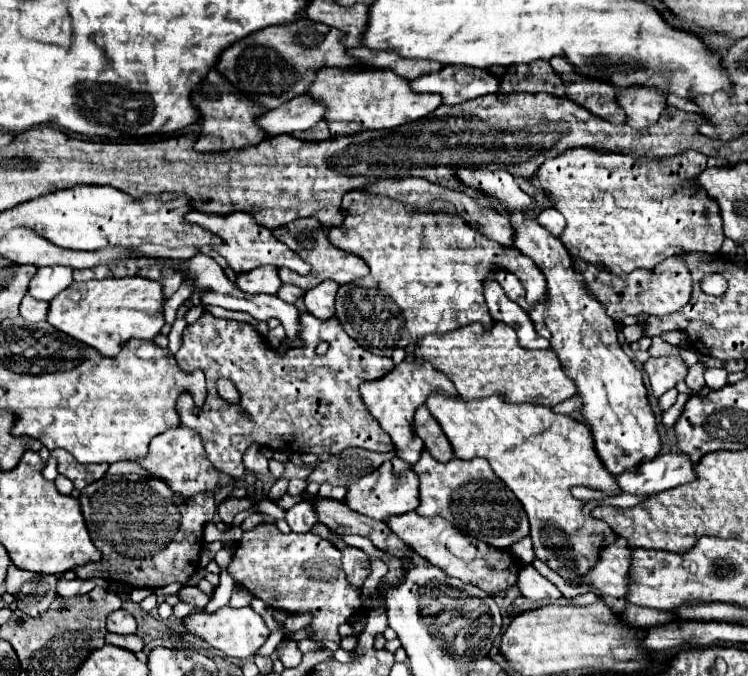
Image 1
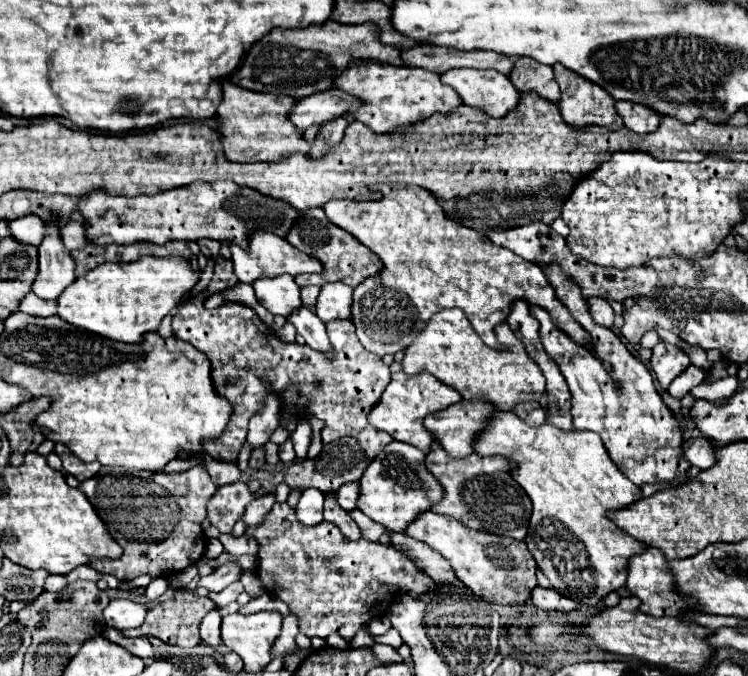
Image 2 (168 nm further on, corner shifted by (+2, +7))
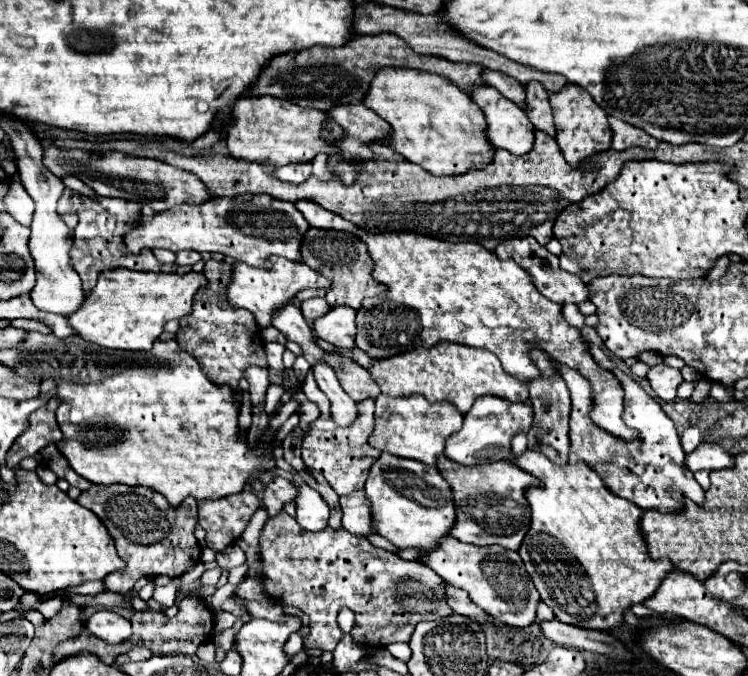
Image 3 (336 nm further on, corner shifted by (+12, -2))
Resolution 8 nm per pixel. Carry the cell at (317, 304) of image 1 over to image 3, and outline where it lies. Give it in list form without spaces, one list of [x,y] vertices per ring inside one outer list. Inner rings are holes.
[[[346,305],[330,307],[328,313],[314,319],[312,329],[318,339],[324,339],[336,347],[354,347],[356,311]]]

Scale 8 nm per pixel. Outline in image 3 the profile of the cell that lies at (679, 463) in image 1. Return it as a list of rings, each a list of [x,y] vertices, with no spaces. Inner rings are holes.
[[[700,443],[692,453],[686,453],[686,467],[696,471],[714,471],[714,469],[726,469],[732,465],[730,453],[726,453],[716,443]]]

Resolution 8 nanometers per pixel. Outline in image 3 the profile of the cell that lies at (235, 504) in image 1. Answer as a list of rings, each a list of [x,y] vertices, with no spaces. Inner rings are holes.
[[[248,491],[216,501],[198,501],[198,523],[206,531],[206,545],[218,553],[236,543],[258,507],[256,493]]]

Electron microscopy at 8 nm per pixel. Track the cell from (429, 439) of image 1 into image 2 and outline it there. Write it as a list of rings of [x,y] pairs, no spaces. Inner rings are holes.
[[[460,400],[446,410],[430,414],[424,424],[436,434],[450,456],[466,458],[474,452],[474,438],[482,434],[482,428],[486,428],[494,412],[494,406],[488,402]]]

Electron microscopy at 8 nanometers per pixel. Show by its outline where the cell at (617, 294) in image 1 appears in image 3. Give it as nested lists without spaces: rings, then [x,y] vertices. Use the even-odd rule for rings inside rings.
[[[520,237],[520,239],[508,239],[504,243],[500,243],[496,247],[496,257],[498,259],[514,259],[520,267],[524,267],[530,277],[532,277],[532,283],[536,285],[536,289],[548,297],[550,301],[558,303],[558,305],[566,305],[566,303],[574,303],[574,305],[580,305],[584,301],[590,299],[590,289],[588,285],[578,277],[578,275],[572,275],[572,273],[566,273],[562,271],[559,266],[559,257],[552,255],[544,245],[540,245],[536,239],[532,237]]]

